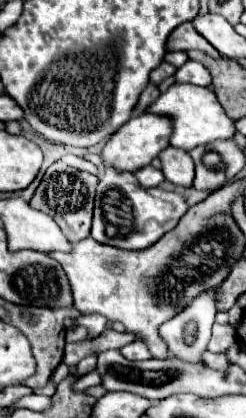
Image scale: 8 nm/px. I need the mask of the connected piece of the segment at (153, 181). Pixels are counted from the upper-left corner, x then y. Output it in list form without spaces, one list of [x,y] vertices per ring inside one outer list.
[[[146,166],[144,170],[134,172],[134,174],[136,174],[136,178],[140,180],[142,186],[158,186],[158,184],[164,180],[162,170],[156,170],[156,168],[152,168],[152,166]]]

